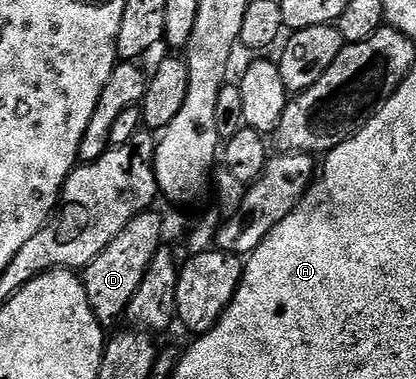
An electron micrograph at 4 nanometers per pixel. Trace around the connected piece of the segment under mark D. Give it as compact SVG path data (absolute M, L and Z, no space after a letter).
M155 212L138 214L85 268L81 280L88 304L102 327L110 328L123 321L132 296L136 296L136 288L140 288L140 280L144 280L144 272L148 272L148 264L152 264L152 256L156 256L163 245L161 216Z

